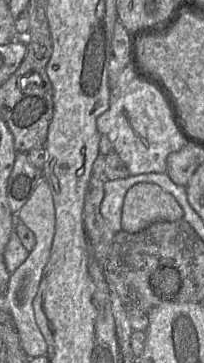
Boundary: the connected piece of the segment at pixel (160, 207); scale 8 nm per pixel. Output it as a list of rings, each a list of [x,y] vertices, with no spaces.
[[[137,183],[125,195],[121,231],[138,233],[155,222],[178,221],[183,215],[172,194],[154,183]]]

